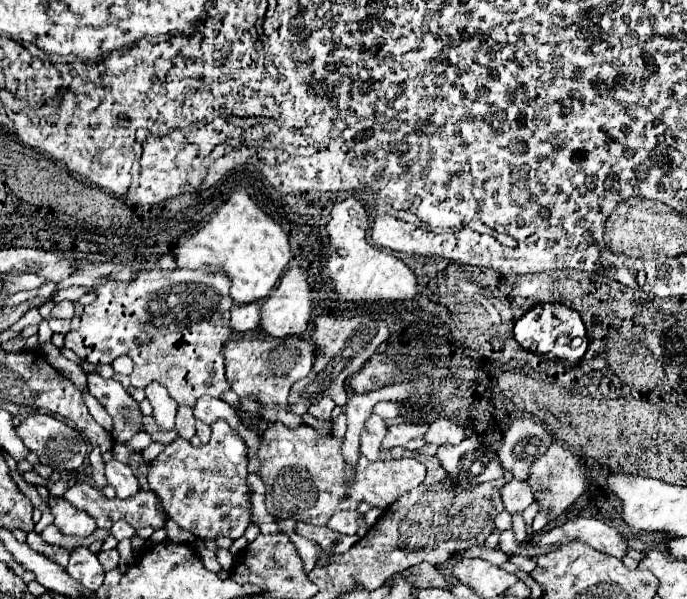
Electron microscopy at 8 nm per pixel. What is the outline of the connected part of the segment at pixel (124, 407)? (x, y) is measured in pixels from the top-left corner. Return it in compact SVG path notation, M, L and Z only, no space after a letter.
M87 374L87 386L91 396L95 396L105 410L113 416L115 428L123 430L113 430L115 442L127 442L133 434L141 430L141 410L139 404L129 396L129 392L115 380L105 380L97 374Z

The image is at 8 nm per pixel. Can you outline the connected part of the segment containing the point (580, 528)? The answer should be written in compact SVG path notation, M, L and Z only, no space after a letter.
M595 518L567 520L565 524L551 528L549 532L541 532L539 544L551 546L565 538L579 540L579 542L583 542L607 556L615 556L619 560L623 560L627 556L627 544L623 542L621 534L613 526L609 526L601 520L595 520Z

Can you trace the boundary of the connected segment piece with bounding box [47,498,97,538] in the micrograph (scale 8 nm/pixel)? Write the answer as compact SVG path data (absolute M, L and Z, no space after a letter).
M49 498L47 504L49 504L51 514L55 516L53 524L63 534L73 534L73 536L87 538L87 536L91 536L95 532L95 528L97 528L95 520L87 512L71 506L67 500L63 500L63 498Z

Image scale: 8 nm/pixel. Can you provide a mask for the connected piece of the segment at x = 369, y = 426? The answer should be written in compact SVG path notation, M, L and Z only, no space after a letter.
M371 414L367 418L367 422L365 422L363 432L361 432L361 448L359 448L359 452L367 460L379 460L379 454L381 454L379 452L379 444L385 438L385 434L387 434L385 422L379 416Z

